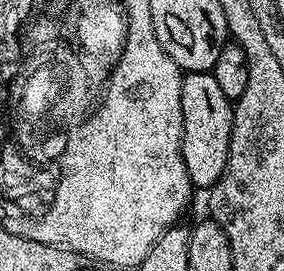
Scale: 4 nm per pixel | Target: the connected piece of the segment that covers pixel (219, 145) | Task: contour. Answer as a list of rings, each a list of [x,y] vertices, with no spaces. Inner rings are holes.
[[[190,71],[184,75],[184,80],[182,81],[182,137],[180,138],[180,152],[193,188],[207,189],[213,187],[218,181],[218,177],[222,177],[222,173],[226,169],[226,157],[230,153],[233,106],[233,100],[228,99],[226,93],[222,93],[222,89],[218,85],[218,81],[214,81],[211,71]]]

